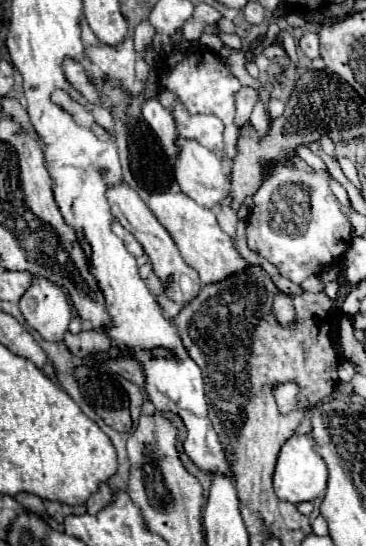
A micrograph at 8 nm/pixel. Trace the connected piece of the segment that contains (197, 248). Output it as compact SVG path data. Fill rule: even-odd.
M177 192L177 194L153 194L147 200L147 206L155 214L155 218L163 224L163 228L171 234L171 238L177 244L183 260L193 270L199 272L199 278L201 278L203 284L221 282L221 280L249 268L249 264L237 252L233 240L219 228L213 210L199 206L195 200L191 200L183 192Z

